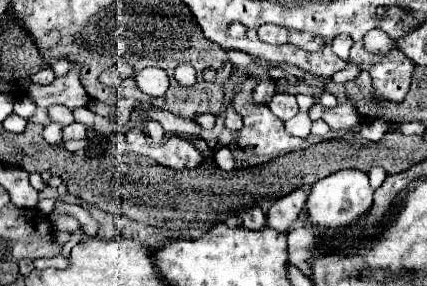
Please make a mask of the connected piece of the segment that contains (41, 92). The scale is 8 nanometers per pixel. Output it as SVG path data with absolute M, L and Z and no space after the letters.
M71 63L71 71L65 77L59 77L45 87L31 85L27 89L27 95L29 99L33 99L37 107L49 107L49 105L61 103L69 109L75 109L75 107L87 105L87 93L79 83L79 67L75 63Z

